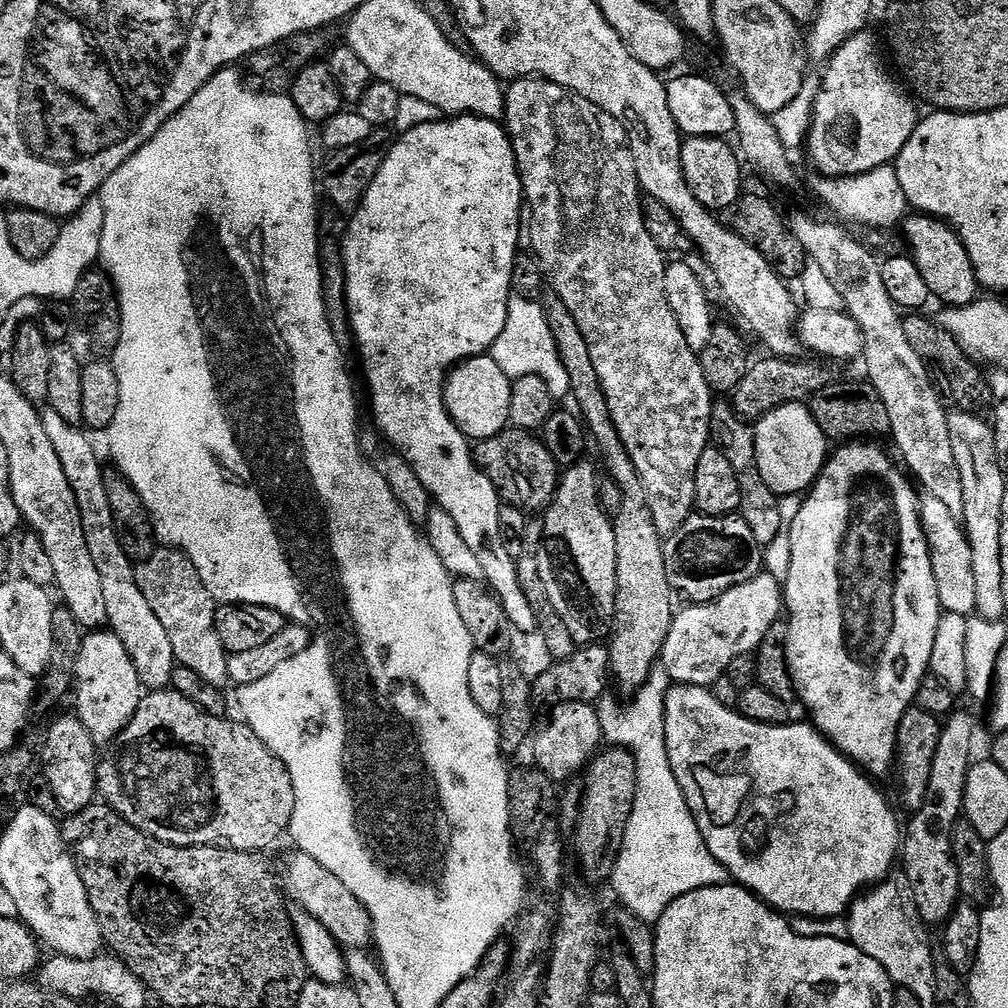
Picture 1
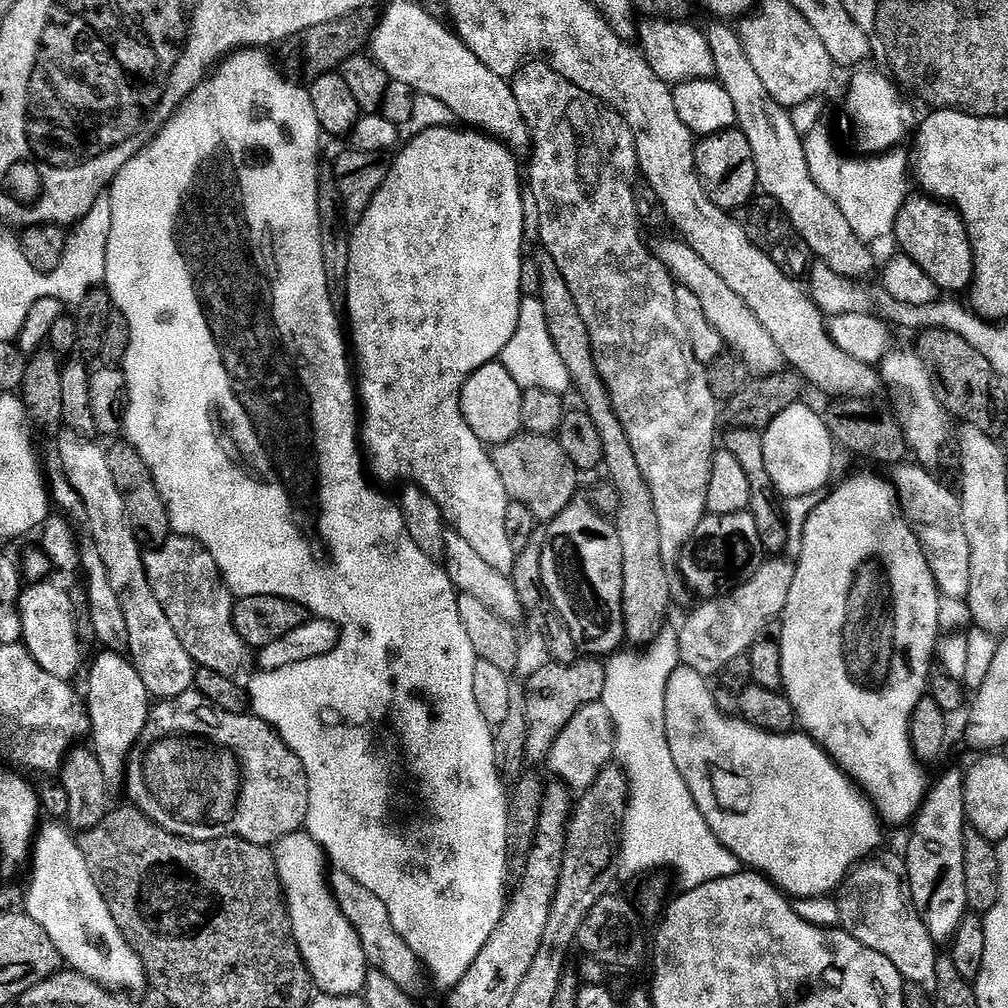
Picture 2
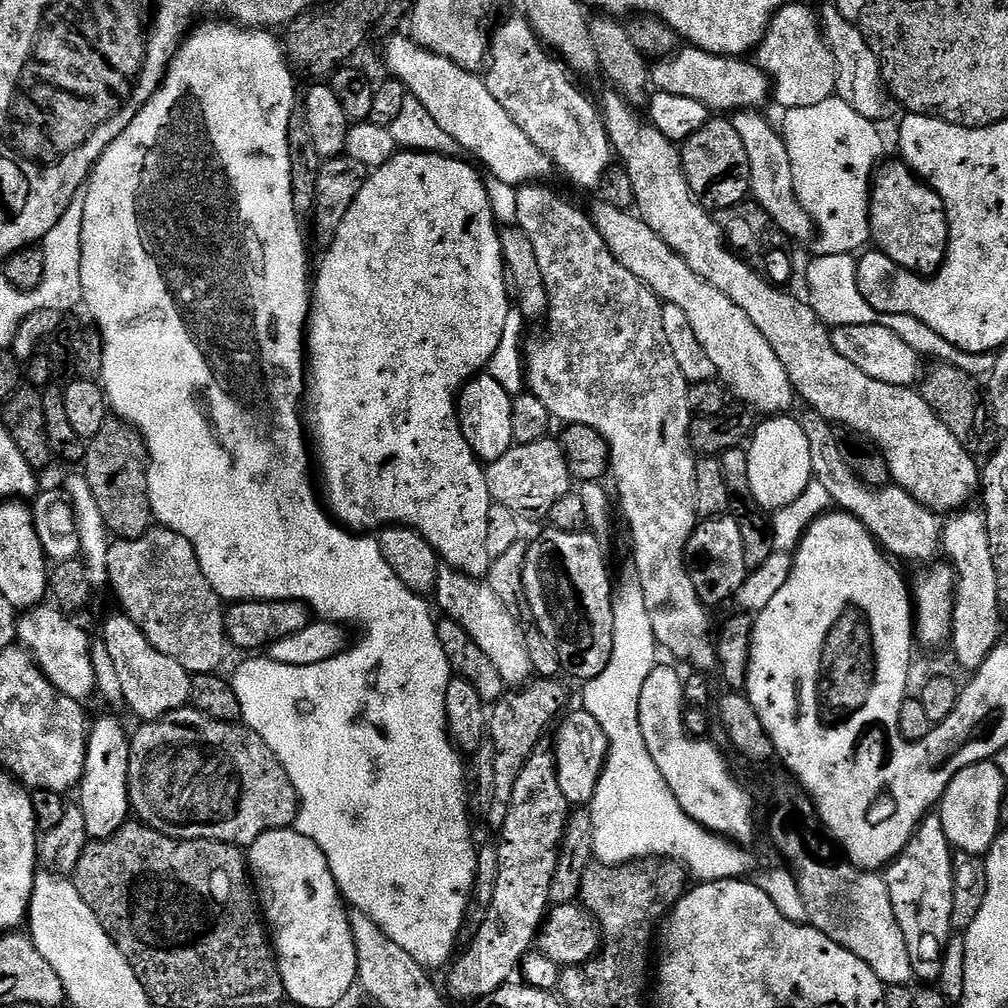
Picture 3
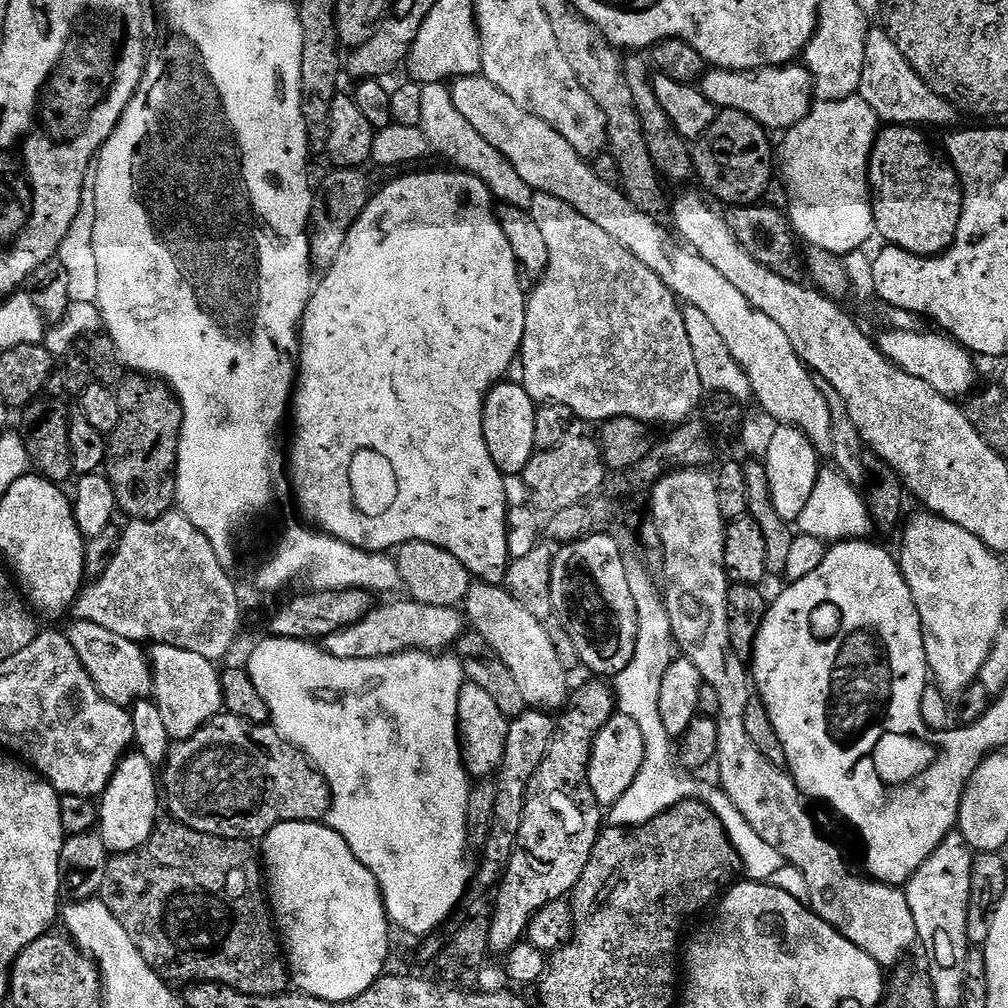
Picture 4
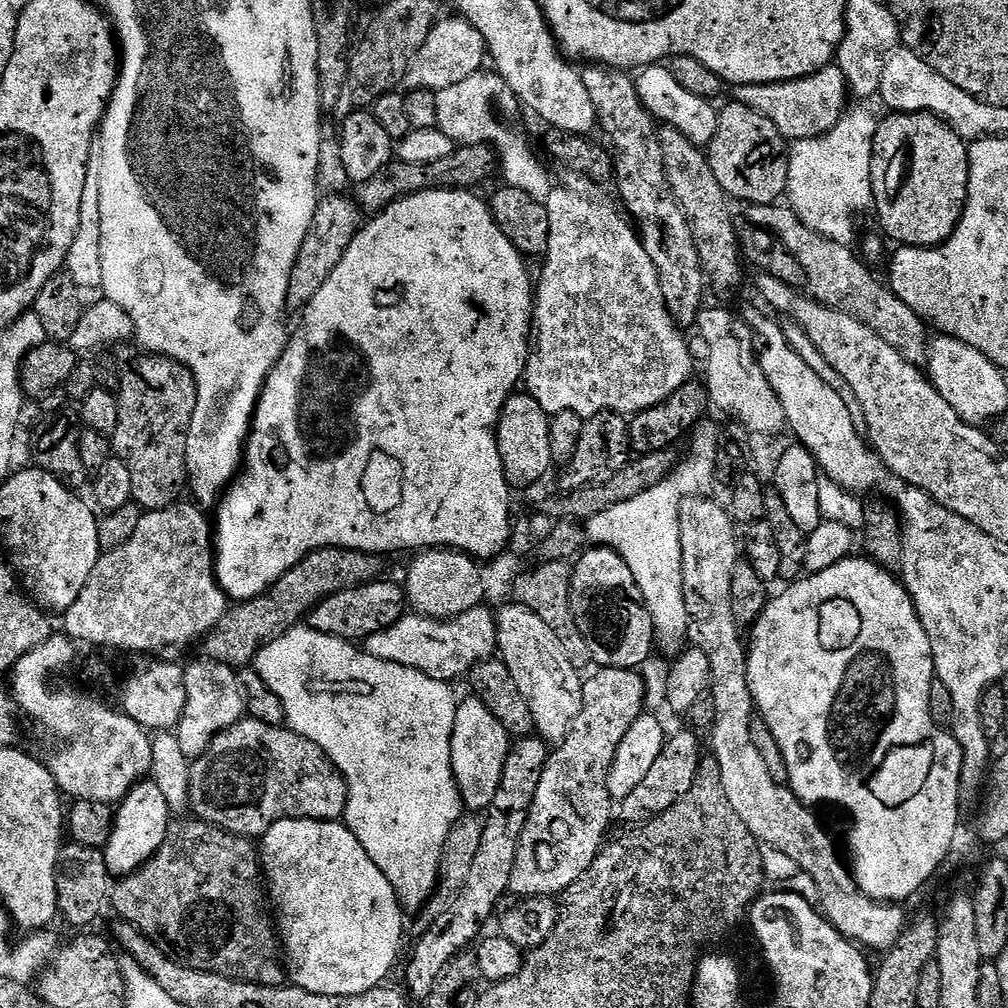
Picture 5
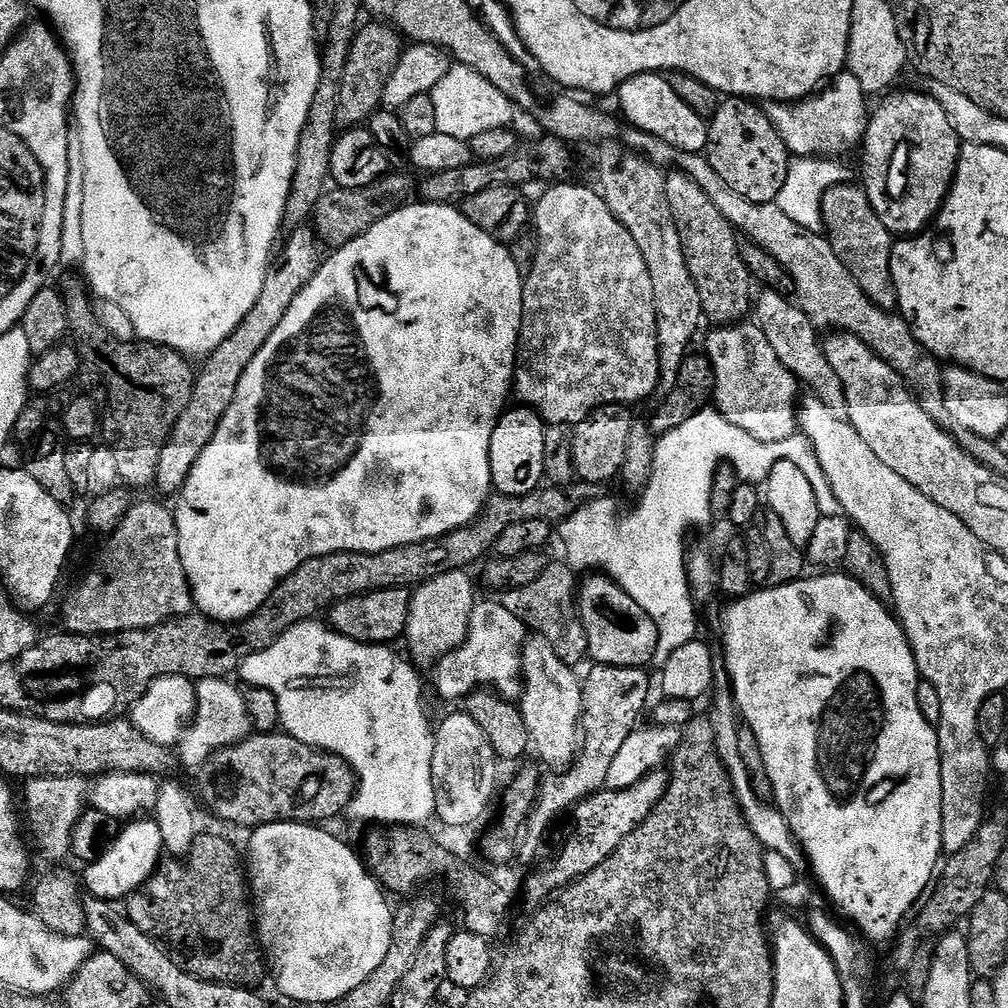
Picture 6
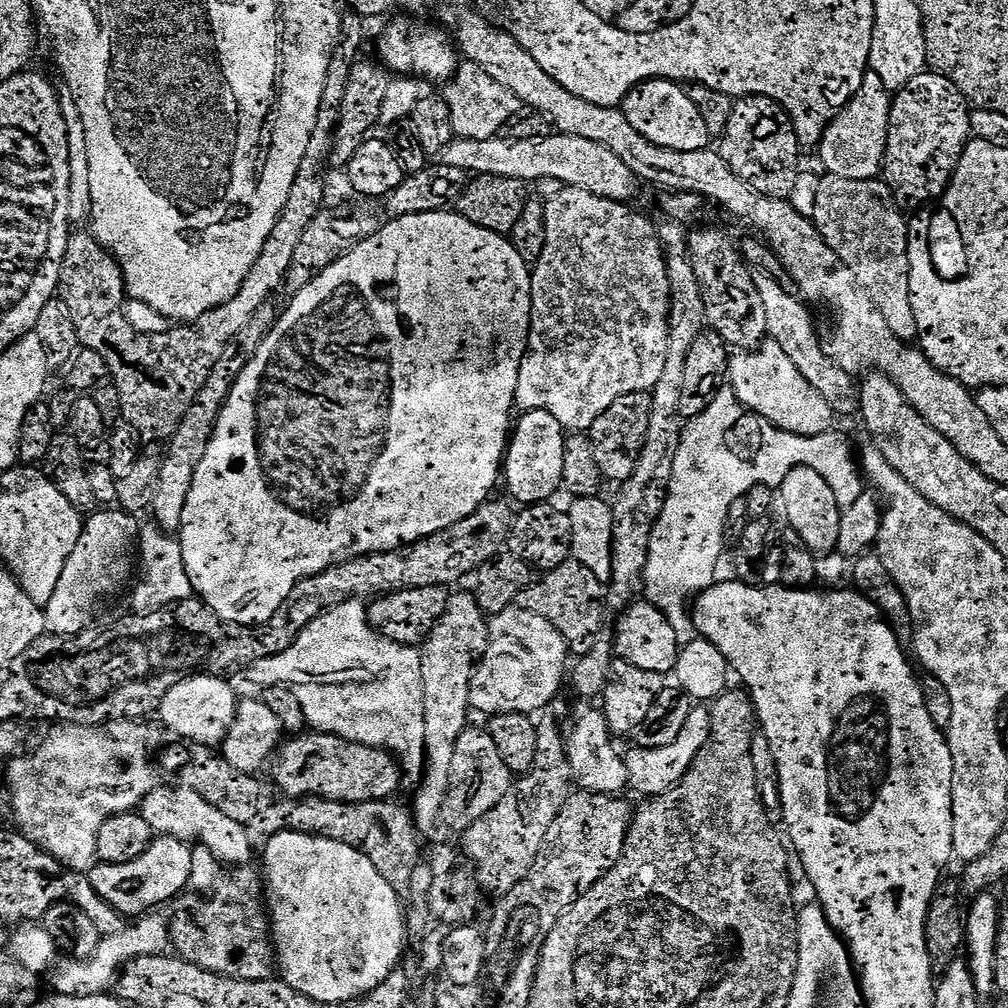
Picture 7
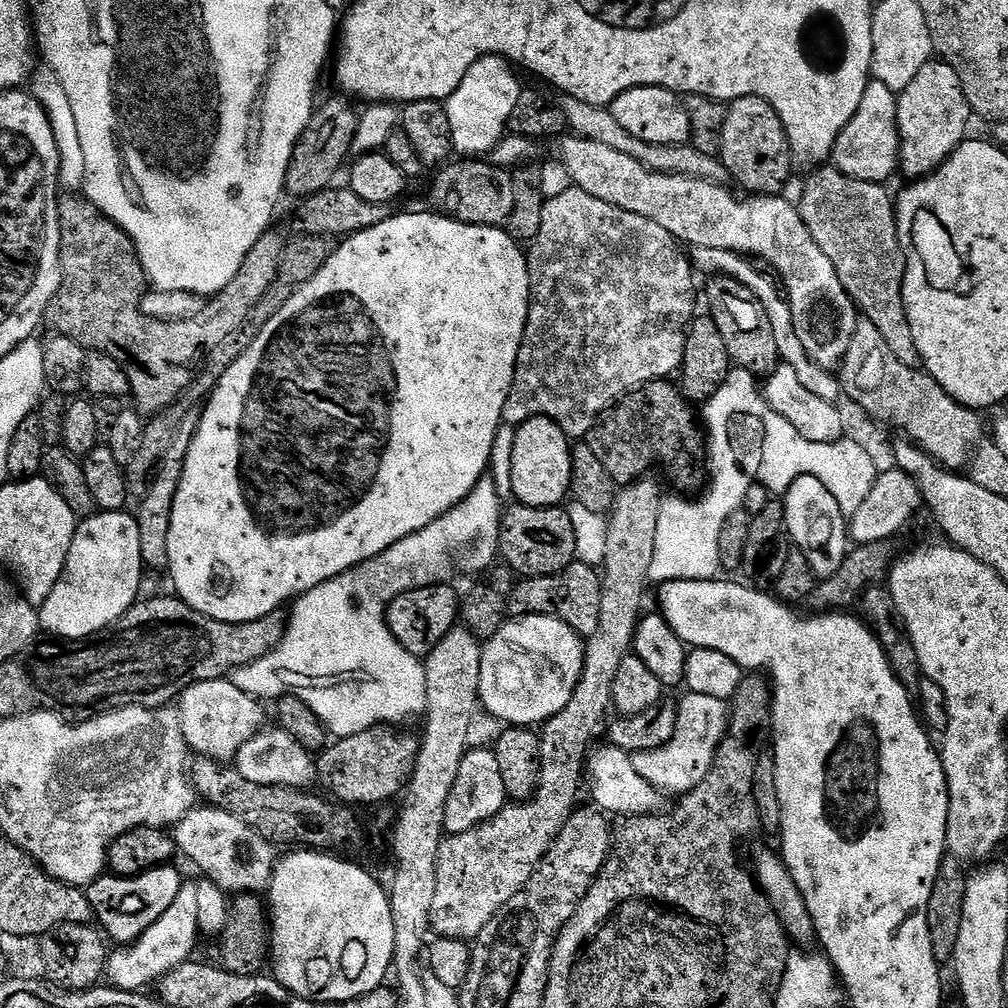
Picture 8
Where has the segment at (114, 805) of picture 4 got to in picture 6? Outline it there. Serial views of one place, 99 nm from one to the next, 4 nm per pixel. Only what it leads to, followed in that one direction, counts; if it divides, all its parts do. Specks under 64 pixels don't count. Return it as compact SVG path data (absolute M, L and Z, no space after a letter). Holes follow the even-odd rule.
M136 818L125 823L113 839L112 845L95 857L96 860L82 872L82 884L97 900L123 901L138 891L156 873L165 851L162 831L152 818ZM161 854L161 856L160 856ZM121 899L121 900L120 900Z

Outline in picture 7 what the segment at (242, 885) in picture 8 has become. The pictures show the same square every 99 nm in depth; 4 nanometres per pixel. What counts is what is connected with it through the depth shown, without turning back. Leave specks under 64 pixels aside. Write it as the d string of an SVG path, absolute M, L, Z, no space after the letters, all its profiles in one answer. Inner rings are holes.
M179 786L163 787L153 787L140 803L140 815L143 820L161 837L171 838L177 842L192 840L191 842L206 846L208 855L213 861L221 860L222 863L228 864L227 866L248 866L253 863L251 861L253 837L247 828L243 828L238 822L234 822L234 818L226 818L226 814L222 814L222 810L218 810L218 806L210 806L210 802L198 798L198 794L194 794L192 790L186 790Z

